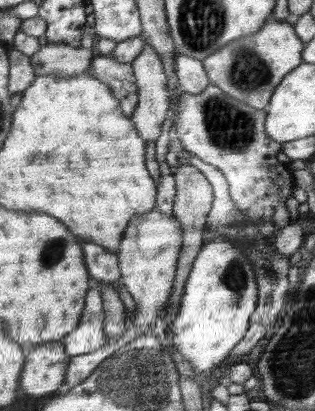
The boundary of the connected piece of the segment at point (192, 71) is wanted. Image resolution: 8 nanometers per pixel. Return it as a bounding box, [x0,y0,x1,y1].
[177,53,213,95]

